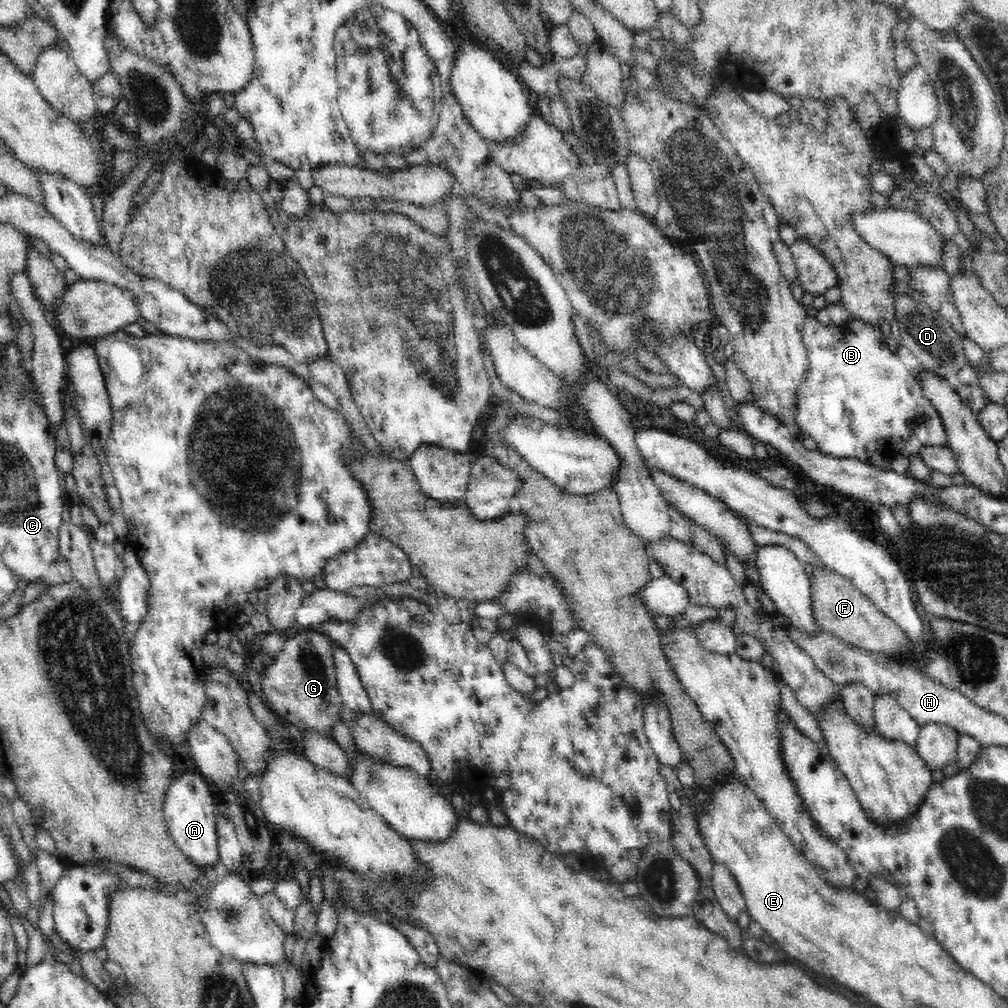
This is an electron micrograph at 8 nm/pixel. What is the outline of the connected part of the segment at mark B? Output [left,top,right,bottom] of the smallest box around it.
[796,315,948,464]

